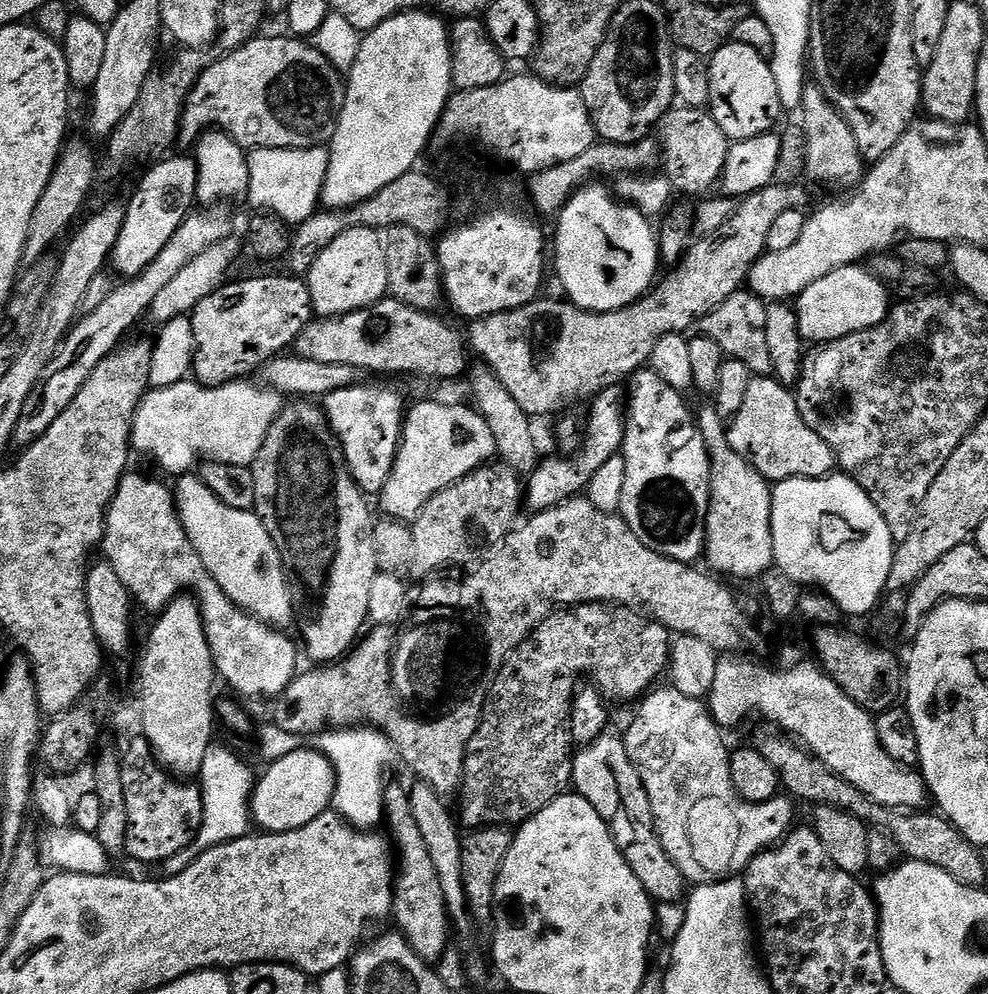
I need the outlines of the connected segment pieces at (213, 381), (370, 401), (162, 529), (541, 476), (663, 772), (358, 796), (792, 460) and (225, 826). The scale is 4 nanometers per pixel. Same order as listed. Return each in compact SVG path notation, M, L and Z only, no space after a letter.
M296 274L287 275L252 276L237 284L225 283L192 309L190 317L196 335L194 376L205 388L221 388L223 384L247 377L247 372L263 369L269 360L287 353L295 345L298 334L302 334L304 327L312 321L314 313L307 279Z
M357 382L351 384L349 388L334 390L329 396L323 397L322 407L328 416L328 424L333 434L340 438L340 449L344 451L344 457L354 482L365 494L379 494L383 492L390 478L390 470L394 466L400 449L400 436L404 433L406 403L404 404L403 398L394 389L387 388L384 384L364 383Z
M135 470L129 471L122 478L116 491L116 497L108 507L108 517L104 523L104 542L102 545L103 559L114 566L114 574L122 578L122 586L132 596L137 605L140 604L148 612L159 614L166 605L185 590L194 593L194 599L200 605L200 617L204 620L204 629L208 645L212 651L212 661L216 663L216 671L221 681L225 680L236 692L246 696L269 696L275 698L290 686L290 682L298 674L296 668L297 641L271 624L259 620L257 616L239 608L235 602L214 582L214 578L202 566L202 558L198 558L196 548L190 542L186 530L180 521L180 514L176 511L176 497L171 487L167 488L160 480L151 480Z
M615 384L606 390L602 390L596 396L592 397L588 412L588 429L583 429L582 440L584 436L584 445L580 448L580 453L573 460L548 460L541 459L535 470L530 473L526 480L526 504L532 507L533 513L544 512L554 505L560 504L563 500L575 497L577 494L583 493L587 489L590 478L594 478L594 474L598 474L600 467L605 462L610 462L610 458L614 458L624 447L624 422L626 419L626 392L621 385Z
M671 686L659 688L649 691L639 701L640 709L628 733L622 736L630 762L646 786L658 838L666 854L670 854L682 870L685 881L700 882L705 878L728 878L743 873L753 857L779 844L792 831L793 801L784 794L767 804L750 804L741 798L730 774L730 747L724 741L725 733L712 717L707 703L703 699L690 698Z
M353 726L351 728L333 728L331 730L325 730L315 737L315 747L319 751L323 752L332 762L333 768L336 770L336 789L332 795L331 807L335 810L339 816L344 817L353 828L357 830L372 830L377 826L376 823L381 823L384 820L384 789L386 787L386 779L384 780L384 764L388 764L391 760L394 760L394 749L392 743L388 741L388 737L383 732L371 727L371 726Z
M753 378L742 410L727 425L730 446L747 457L769 482L793 478L818 480L833 475L836 455L802 415L799 399L788 392L791 391L775 378Z
M213 742L207 748L198 777L203 804L202 826L189 847L164 861L162 870L165 875L177 876L182 870L189 868L206 850L225 844L226 841L237 840L251 831L251 795L255 781L255 774L253 775L230 749L220 745L220 742Z

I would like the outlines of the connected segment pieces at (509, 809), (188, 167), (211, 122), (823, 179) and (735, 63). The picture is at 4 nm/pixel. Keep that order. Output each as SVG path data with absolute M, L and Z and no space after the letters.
M599 602L553 611L536 627L525 644L518 645L512 656L510 652L492 681L480 725L468 744L464 758L464 779L458 789L459 823L468 830L491 824L519 826L569 791L574 755L569 716L578 687L575 676L589 672L605 693L638 698L657 683L655 680L659 678L660 671L663 668L665 671L669 664L670 633L663 624L649 618L643 611Z
M176 155L153 163L153 168L141 178L132 201L127 201L126 222L122 226L122 234L118 234L110 261L111 271L117 277L131 278L142 274L142 270L146 270L146 266L150 266L150 262L154 262L154 258L166 250L166 242L174 238L178 226L182 226L197 203L195 159L191 155Z
M257 35L255 40L246 42L241 48L235 48L234 51L221 55L221 60L213 59L208 65L208 69L198 78L194 90L190 90L188 101L184 103L184 116L180 119L179 143L188 146L195 145L196 141L204 135L205 132L216 129L227 132L228 137L240 145L245 150L253 148L322 148L331 145L334 134L338 130L338 122L342 114L344 105L344 94L346 91L345 77L340 73L323 54L318 51L311 42L305 42L300 38L293 38L291 35L284 36L264 36Z
M805 83L798 115L801 116L799 119L806 134L807 179L817 180L820 184L833 184L836 188L848 188L847 190L860 185L866 175L866 161L858 150L854 130L850 130L844 115L828 101L819 84Z
M735 42L723 44L708 60L710 98L708 108L714 122L722 126L729 141L749 140L773 131L776 119L782 115L778 85L774 83L771 63L758 50Z

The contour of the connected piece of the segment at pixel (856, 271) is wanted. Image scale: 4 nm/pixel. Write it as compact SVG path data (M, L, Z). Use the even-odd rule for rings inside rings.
M867 267L839 268L826 274L826 278L818 278L818 282L810 282L810 286L795 297L798 330L809 345L823 346L838 338L846 338L851 332L873 328L888 319L888 295L889 287Z

